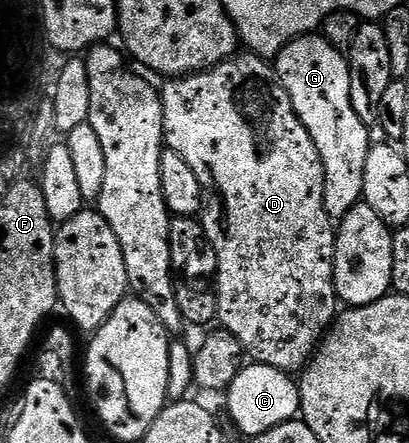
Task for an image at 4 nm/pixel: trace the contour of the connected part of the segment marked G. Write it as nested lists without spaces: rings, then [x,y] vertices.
[[[306,35],[289,41],[275,58],[277,77],[291,95],[291,107],[299,115],[315,151],[323,163],[327,215],[340,219],[362,200],[363,171],[368,151],[368,125],[364,125],[351,107],[351,71],[348,56],[322,35]]]

